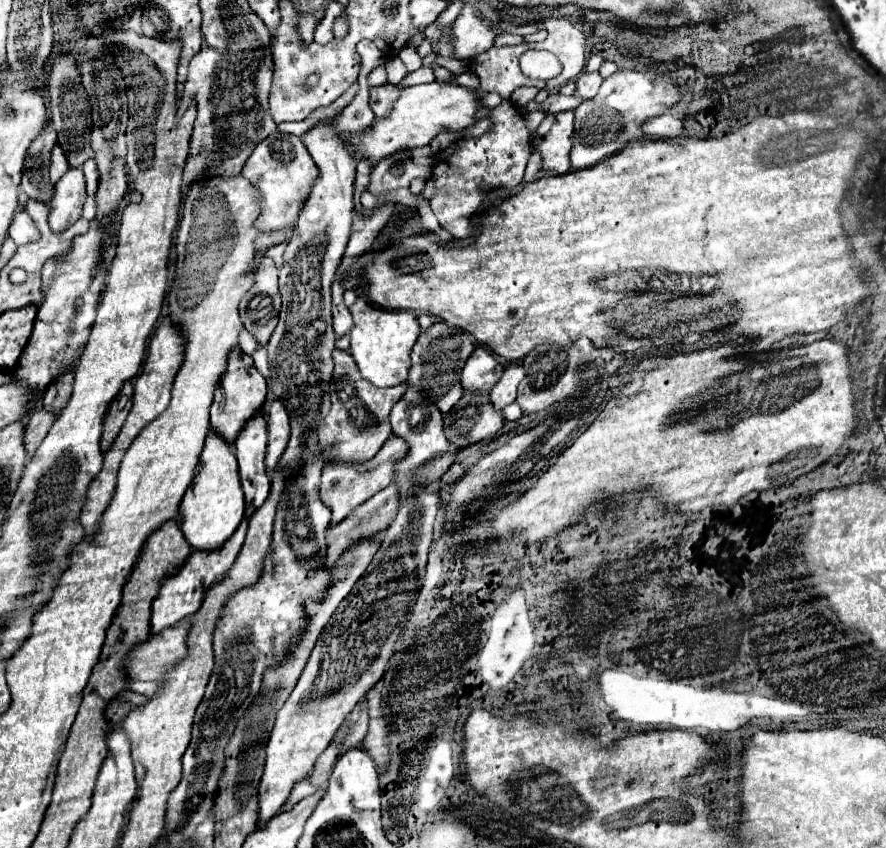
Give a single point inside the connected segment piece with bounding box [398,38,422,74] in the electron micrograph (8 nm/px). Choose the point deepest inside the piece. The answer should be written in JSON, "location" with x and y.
{"location":[412,61]}

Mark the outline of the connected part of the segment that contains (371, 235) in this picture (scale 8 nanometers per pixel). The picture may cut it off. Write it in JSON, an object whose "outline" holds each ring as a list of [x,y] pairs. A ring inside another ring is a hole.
{"outline":[[[382,204],[376,210],[372,210],[370,218],[364,218],[360,214],[354,214],[354,224],[352,224],[352,236],[346,246],[346,256],[348,258],[358,258],[366,252],[372,250],[374,240],[378,238],[380,230],[386,226],[390,216],[394,214],[396,206],[392,204]]]}

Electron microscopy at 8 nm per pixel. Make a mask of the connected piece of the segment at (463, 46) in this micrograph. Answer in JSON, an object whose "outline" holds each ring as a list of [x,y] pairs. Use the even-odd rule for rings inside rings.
{"outline":[[[466,4],[460,16],[452,22],[452,58],[470,60],[476,54],[486,52],[496,38],[496,32]]]}

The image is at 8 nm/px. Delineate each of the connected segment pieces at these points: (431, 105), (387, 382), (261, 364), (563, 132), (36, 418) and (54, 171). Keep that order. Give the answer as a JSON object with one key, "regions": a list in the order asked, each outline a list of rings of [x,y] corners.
{"regions":[[[[418,84],[404,88],[400,98],[394,102],[392,110],[384,118],[374,118],[370,130],[354,136],[346,136],[348,146],[356,158],[366,158],[370,166],[388,158],[396,152],[410,150],[416,146],[428,146],[444,130],[464,130],[474,124],[474,114],[478,110],[476,90],[468,90],[456,84]]],[[[358,296],[350,306],[354,326],[350,330],[350,352],[364,380],[374,386],[388,388],[406,382],[410,370],[410,352],[421,332],[417,317],[408,310],[384,310],[364,296]]],[[[264,346],[258,348],[258,350],[252,354],[252,360],[254,360],[258,372],[260,372],[264,378],[268,378],[268,376],[270,376],[270,368],[268,368],[268,356],[266,356],[266,348],[264,348]]],[[[560,112],[554,118],[550,132],[538,142],[536,152],[542,156],[542,170],[556,176],[570,172],[570,148],[574,138],[574,112]]],[[[38,408],[32,416],[30,422],[26,424],[26,432],[24,432],[24,448],[28,452],[28,458],[34,456],[36,448],[40,446],[42,438],[48,434],[52,422],[56,420],[56,416],[44,408]]],[[[60,146],[54,148],[52,152],[52,164],[50,164],[50,184],[54,186],[66,172],[68,172],[68,160],[64,158],[64,152],[60,150]]]]}

